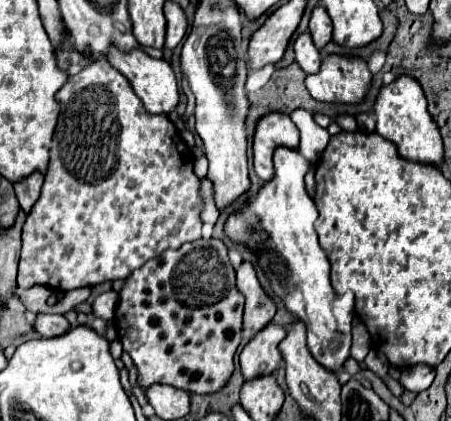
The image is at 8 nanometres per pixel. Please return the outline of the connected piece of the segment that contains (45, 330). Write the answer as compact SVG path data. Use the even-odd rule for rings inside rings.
M39 314L35 318L35 330L43 336L43 338L55 338L59 334L67 334L67 330L71 330L71 324L65 320L65 316L47 316L47 314Z

